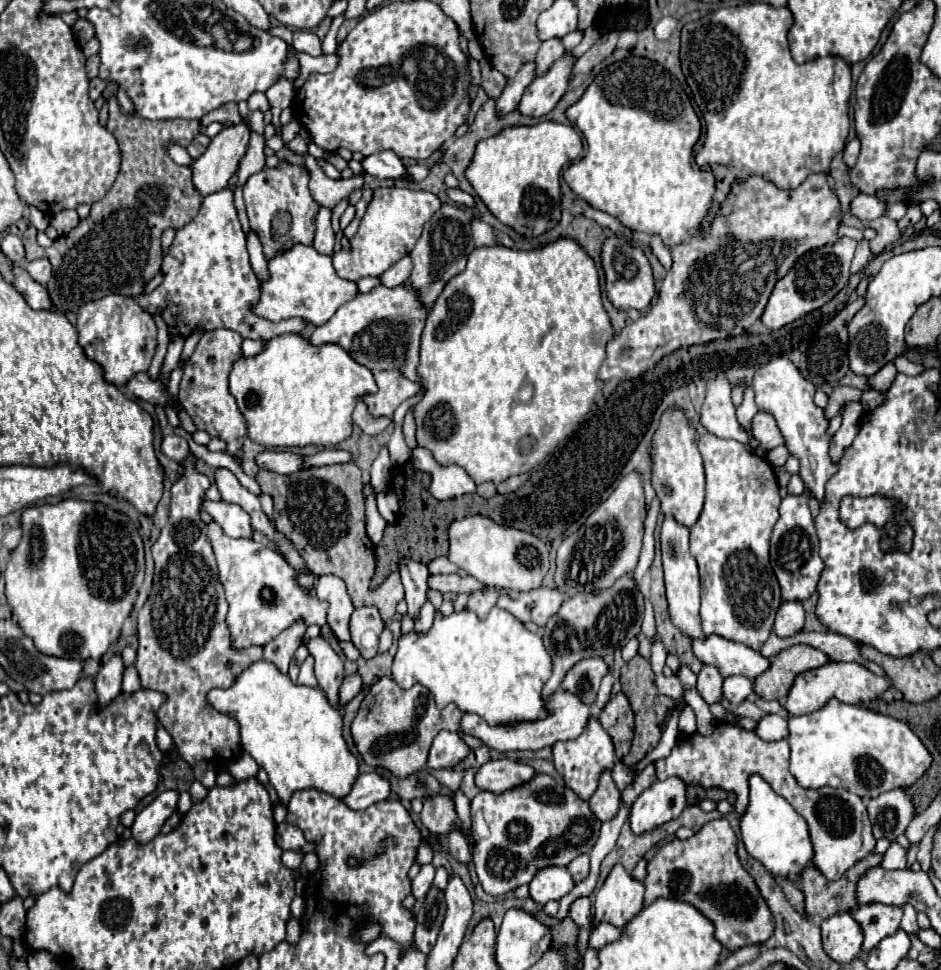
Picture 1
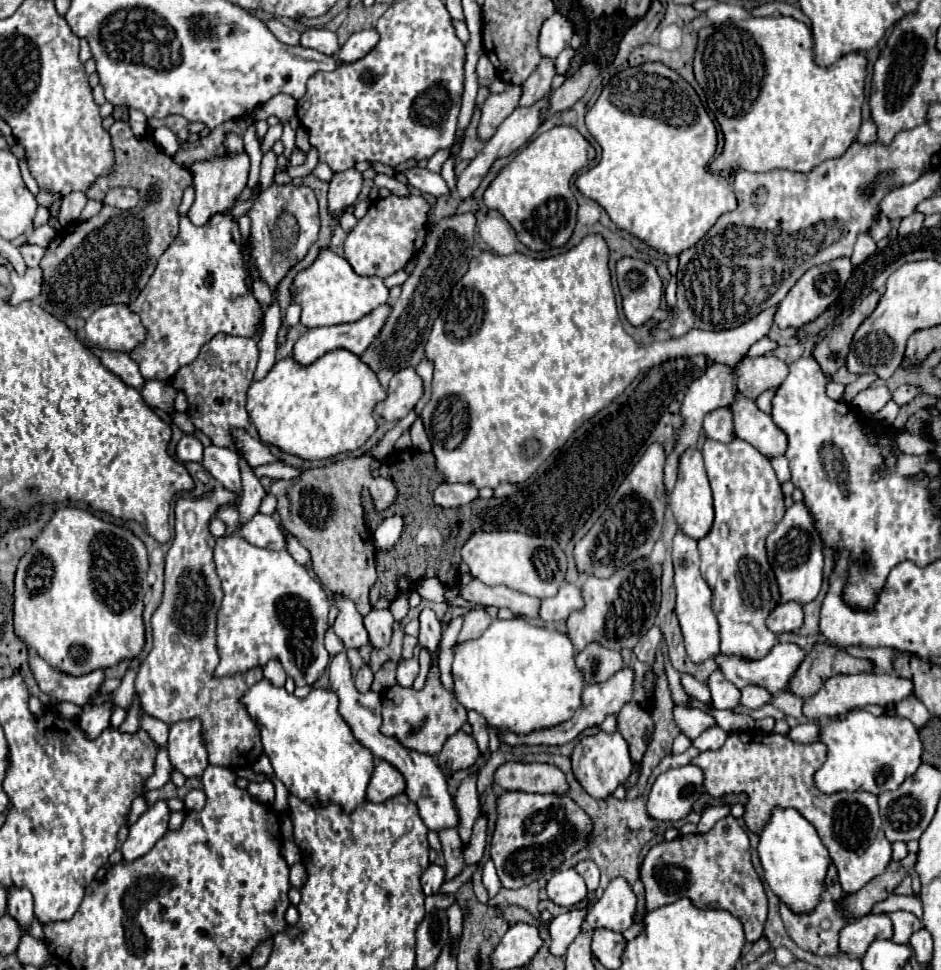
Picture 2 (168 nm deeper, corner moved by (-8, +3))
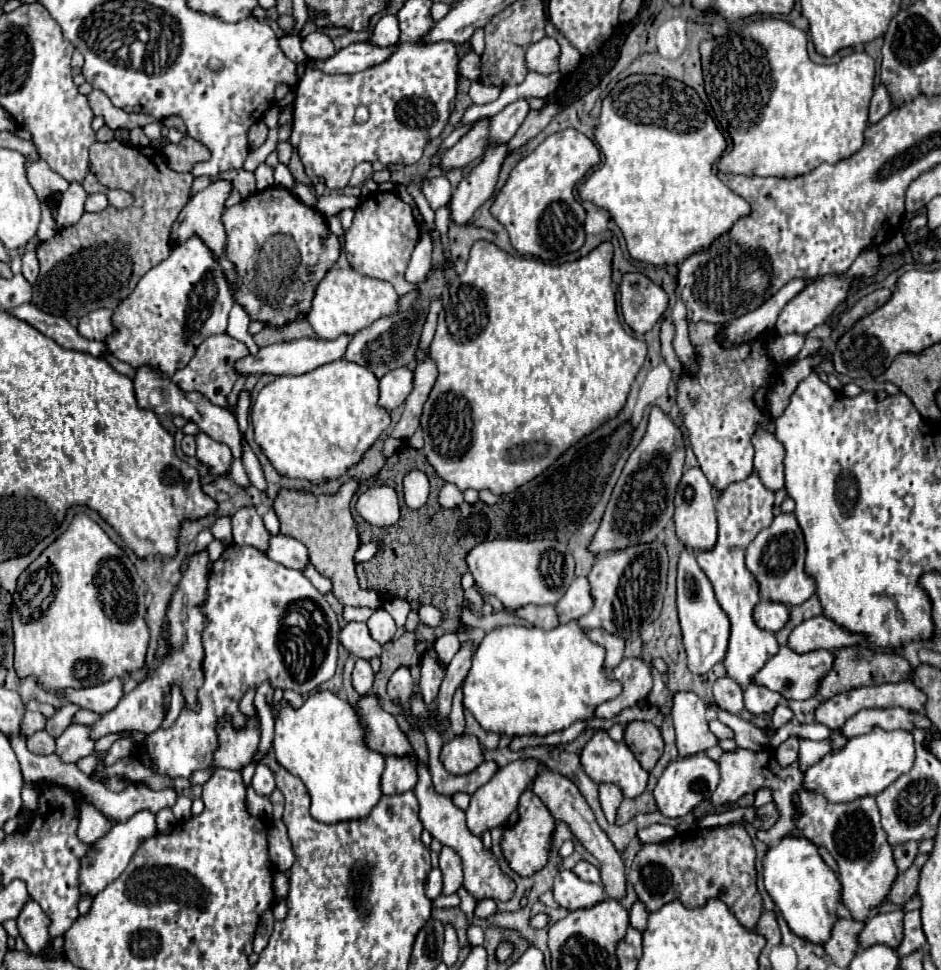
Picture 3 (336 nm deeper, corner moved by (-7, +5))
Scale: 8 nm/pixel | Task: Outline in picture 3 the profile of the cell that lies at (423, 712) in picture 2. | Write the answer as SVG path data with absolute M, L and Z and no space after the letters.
M461 645L459 653L453 657L453 661L447 667L445 679L441 683L441 691L439 691L439 699L437 699L437 711L439 715L447 721L449 711L451 711L451 699L457 691L457 687L461 687L463 679L467 677L467 671L471 667L471 645Z

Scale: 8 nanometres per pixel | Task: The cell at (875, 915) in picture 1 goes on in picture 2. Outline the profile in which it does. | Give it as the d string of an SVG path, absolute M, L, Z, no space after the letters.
M894 911L894 913L884 913L884 915L890 917L890 921L894 925L894 935L892 935L894 943L908 943L910 935L912 935L912 929L918 931L922 927L922 921L916 919L908 911Z

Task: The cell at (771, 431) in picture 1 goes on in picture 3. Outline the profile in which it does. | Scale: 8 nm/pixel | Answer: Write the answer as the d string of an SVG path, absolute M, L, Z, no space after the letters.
M759 429L753 435L753 447L755 447L755 471L761 479L761 483L777 493L785 487L785 473L783 473L783 457L785 449L775 439L775 435L767 433L765 429Z

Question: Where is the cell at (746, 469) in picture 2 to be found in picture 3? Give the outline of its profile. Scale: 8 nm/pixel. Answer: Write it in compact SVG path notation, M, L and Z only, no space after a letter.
M753 473L741 483L731 483L721 495L715 495L717 503L717 519L719 519L719 539L717 545L711 551L699 551L697 561L699 567L709 577L717 601L727 613L731 621L731 637L729 637L729 649L725 655L725 669L731 679L735 679L741 687L751 685L751 677L779 651L779 645L775 641L775 635L771 631L763 631L753 621L753 607L759 603L759 585L755 577L745 567L745 549L755 539L755 535L769 527L773 521L773 501L775 495L765 489Z

